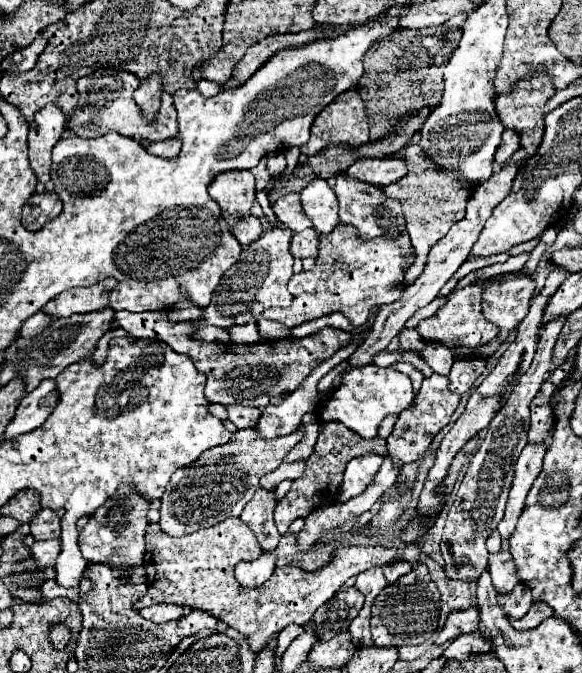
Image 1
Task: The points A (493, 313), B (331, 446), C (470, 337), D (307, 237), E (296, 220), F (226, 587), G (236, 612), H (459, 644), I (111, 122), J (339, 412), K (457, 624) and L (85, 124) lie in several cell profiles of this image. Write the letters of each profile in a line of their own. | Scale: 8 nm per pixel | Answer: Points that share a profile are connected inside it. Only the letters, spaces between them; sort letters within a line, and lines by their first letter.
A
B
C
D
E
F G
H
I L
J
K

